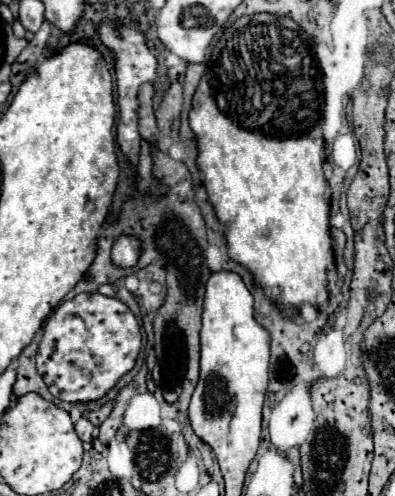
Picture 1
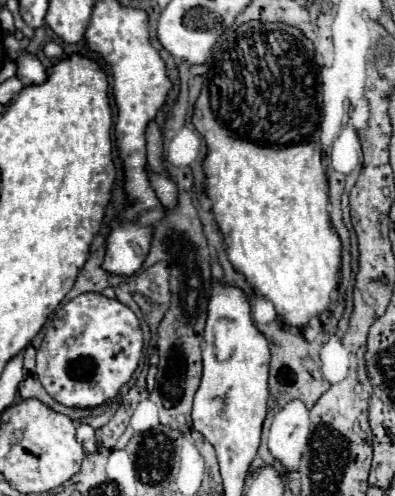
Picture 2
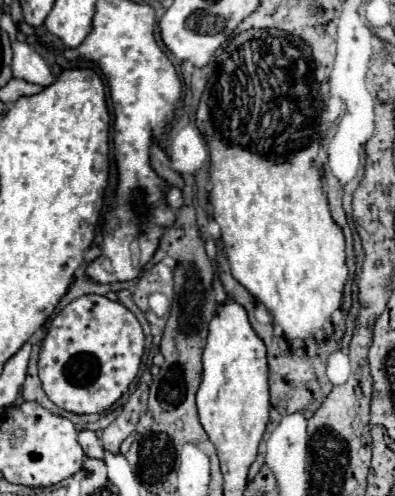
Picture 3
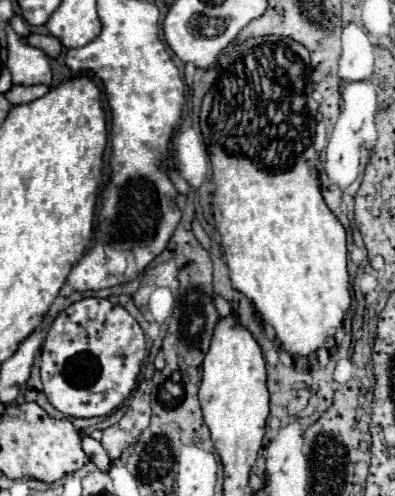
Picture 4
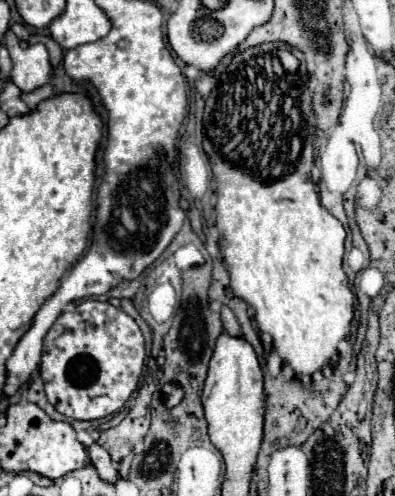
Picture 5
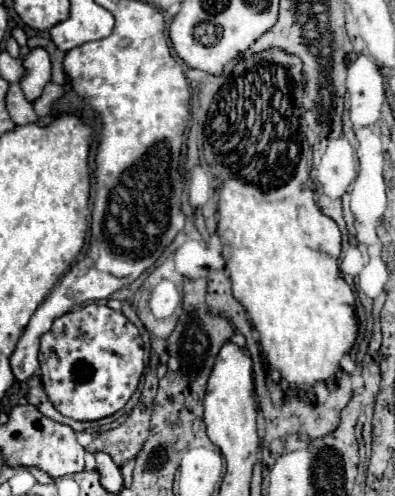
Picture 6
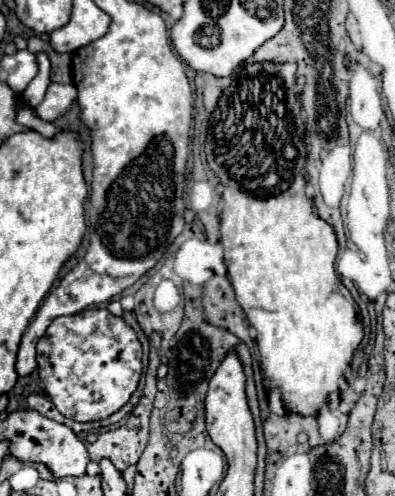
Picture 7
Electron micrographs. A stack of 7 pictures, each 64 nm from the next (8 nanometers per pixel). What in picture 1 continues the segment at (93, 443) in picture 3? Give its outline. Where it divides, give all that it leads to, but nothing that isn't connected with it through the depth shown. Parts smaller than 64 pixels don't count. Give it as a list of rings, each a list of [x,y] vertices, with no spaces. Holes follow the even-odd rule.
[[[86,418],[78,420],[78,424],[76,424],[74,428],[76,428],[78,438],[80,438],[84,444],[90,444],[90,442],[92,442],[92,430],[94,430],[94,426],[92,426]]]

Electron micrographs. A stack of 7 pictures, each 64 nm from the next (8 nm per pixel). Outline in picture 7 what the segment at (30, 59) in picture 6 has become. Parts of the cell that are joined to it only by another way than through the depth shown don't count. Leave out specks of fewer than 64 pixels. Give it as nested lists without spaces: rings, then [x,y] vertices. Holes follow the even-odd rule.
[[[38,54],[38,74],[36,78],[28,84],[28,88],[24,90],[24,102],[30,106],[30,108],[36,108],[44,94],[46,94],[46,88],[50,84],[50,62],[48,62],[48,56],[46,54]]]

